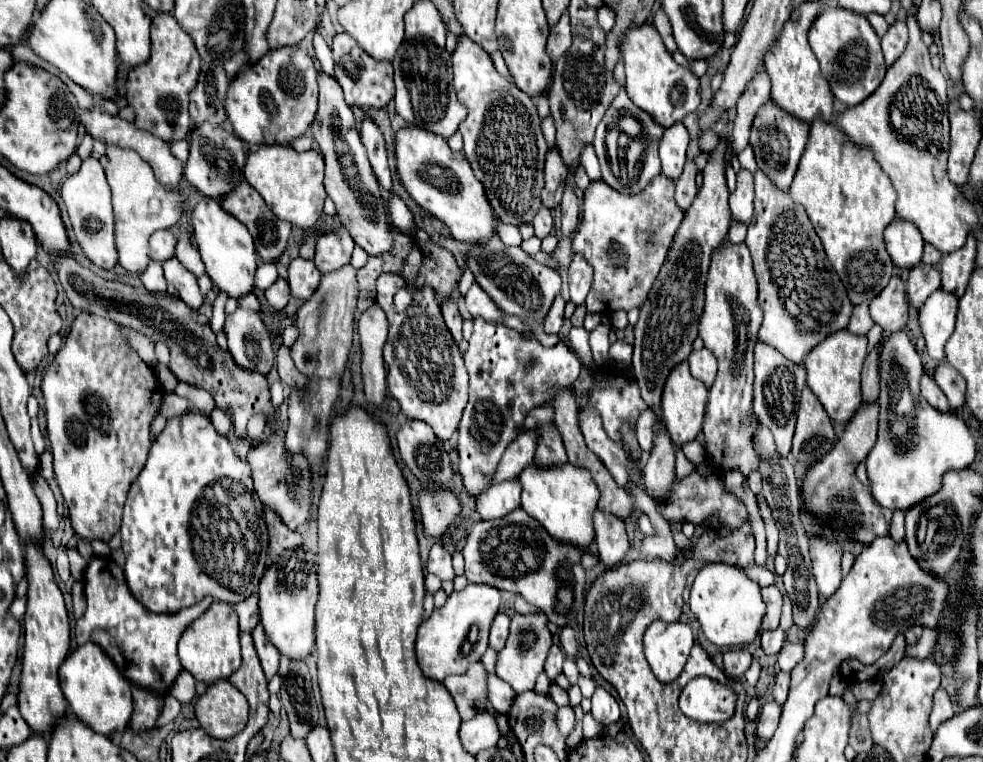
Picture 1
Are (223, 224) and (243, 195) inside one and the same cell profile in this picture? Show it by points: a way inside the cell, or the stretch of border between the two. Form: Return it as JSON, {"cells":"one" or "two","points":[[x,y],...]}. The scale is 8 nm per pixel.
{"cells":"two","points":[[221,203],[223,209],[229,215],[238,219],[247,227],[249,233],[253,236],[255,249],[260,261]]}

